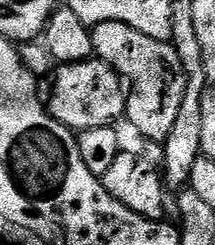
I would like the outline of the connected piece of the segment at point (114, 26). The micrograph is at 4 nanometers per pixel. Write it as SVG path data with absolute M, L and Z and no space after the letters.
M105 21L101 25L91 28L93 37L93 49L95 55L102 62L108 63L114 71L129 84L127 91L126 122L135 126L135 131L149 142L164 143L177 121L177 113L181 113L181 101L185 101L185 89L187 88L187 74L181 65L181 57L177 57L177 49L174 42L156 41L145 33L125 25L121 21Z

